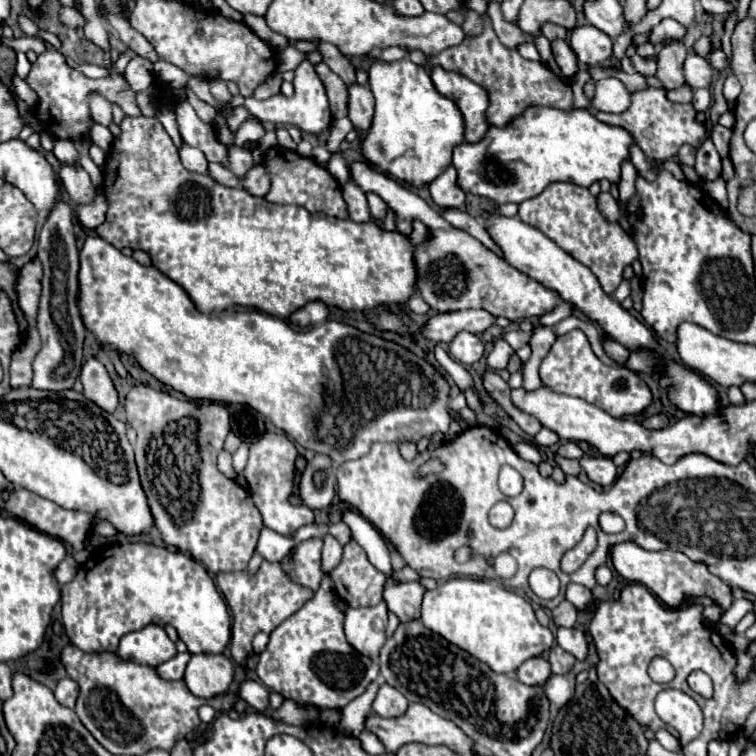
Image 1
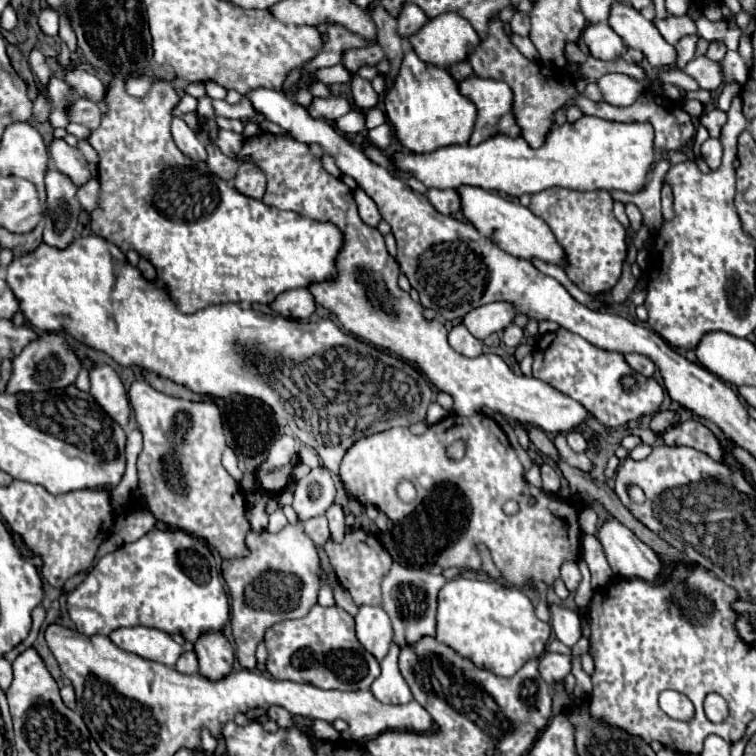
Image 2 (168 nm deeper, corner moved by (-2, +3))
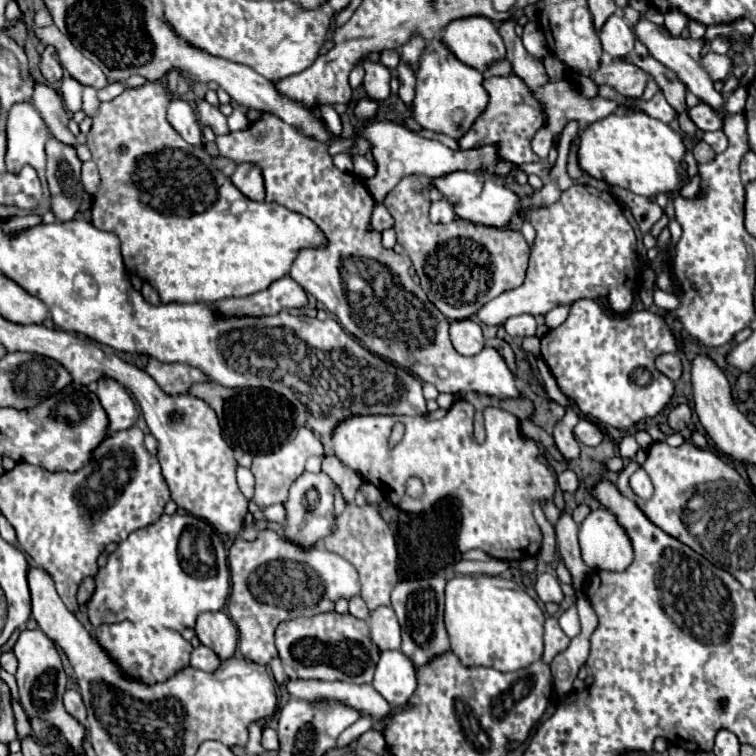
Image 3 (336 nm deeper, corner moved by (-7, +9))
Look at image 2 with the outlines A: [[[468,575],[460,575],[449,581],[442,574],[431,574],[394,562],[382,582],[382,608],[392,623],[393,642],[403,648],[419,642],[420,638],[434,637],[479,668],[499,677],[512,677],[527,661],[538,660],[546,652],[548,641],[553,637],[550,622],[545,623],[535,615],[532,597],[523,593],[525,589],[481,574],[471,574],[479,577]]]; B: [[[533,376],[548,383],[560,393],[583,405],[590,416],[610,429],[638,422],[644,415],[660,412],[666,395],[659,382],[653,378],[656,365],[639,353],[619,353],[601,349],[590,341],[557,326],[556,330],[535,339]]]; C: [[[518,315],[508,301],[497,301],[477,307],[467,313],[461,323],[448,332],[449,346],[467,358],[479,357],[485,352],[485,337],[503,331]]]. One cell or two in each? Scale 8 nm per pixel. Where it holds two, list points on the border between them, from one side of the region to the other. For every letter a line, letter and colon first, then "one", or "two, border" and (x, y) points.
A: two, border (446, 580), (437, 594), (437, 608), (435, 611), (436, 637)
B: two, border (625, 354), (626, 362), (633, 369), (652, 378)
C: two, border (461, 322), (473, 335), (484, 341)

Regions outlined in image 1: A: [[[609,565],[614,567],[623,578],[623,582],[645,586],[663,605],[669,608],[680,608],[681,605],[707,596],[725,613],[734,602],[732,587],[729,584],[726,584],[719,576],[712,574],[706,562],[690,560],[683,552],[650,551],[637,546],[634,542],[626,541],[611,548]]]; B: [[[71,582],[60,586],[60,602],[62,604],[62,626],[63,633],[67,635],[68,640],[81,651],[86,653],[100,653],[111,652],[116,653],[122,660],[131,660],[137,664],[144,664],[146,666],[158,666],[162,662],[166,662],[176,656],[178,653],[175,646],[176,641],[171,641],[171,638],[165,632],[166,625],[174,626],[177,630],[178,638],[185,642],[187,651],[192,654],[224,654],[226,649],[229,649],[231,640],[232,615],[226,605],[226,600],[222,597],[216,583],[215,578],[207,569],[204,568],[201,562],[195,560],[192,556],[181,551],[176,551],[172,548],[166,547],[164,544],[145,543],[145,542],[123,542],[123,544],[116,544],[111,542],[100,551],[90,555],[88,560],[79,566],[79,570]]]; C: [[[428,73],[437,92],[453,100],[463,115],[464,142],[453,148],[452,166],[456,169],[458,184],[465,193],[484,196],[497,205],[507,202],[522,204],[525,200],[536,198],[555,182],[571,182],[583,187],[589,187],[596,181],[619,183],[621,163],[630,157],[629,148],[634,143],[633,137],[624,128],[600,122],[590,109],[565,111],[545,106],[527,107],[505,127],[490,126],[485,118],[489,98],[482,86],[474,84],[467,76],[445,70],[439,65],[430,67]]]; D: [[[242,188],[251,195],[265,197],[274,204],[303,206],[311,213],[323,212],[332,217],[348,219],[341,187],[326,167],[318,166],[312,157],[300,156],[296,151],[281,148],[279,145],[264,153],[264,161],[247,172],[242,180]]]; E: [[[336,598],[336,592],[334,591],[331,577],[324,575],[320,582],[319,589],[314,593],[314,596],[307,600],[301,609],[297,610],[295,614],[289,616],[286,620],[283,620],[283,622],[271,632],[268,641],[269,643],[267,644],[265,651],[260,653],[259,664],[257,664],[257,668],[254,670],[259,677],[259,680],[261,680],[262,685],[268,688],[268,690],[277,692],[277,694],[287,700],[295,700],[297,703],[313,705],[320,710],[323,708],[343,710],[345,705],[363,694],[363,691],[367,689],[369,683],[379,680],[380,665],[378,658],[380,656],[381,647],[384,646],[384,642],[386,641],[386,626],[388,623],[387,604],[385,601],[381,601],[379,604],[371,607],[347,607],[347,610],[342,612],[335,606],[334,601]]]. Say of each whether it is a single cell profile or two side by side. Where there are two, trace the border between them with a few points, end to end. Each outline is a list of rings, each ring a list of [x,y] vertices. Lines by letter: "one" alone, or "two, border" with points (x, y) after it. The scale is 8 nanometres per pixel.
A: one
B: two, border (163, 627), (154, 623), (148, 623), (139, 629), (129, 631), (117, 644), (116, 652)
C: two, border (490, 126), (477, 141), (464, 141)
D: two, border (262, 162), (270, 179), (270, 187), (263, 196)
E: two, border (344, 612), (343, 633), (346, 640), (362, 655), (366, 655), (377, 662)

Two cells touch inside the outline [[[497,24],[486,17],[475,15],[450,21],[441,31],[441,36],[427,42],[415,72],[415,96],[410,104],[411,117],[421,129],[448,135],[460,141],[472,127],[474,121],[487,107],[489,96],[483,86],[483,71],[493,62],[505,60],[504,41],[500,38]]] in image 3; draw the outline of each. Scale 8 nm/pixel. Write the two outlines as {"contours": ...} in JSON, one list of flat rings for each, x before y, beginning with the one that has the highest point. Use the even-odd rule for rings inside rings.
{"contours":[[[480,15,463,17,445,25,440,38,462,63,483,72,493,62,505,60,504,41,497,26]],[[440,37,427,42,415,72,415,96,410,104,411,117,421,129,448,135,460,141,487,107,489,96,483,86,483,72,465,65,442,44]]]}

